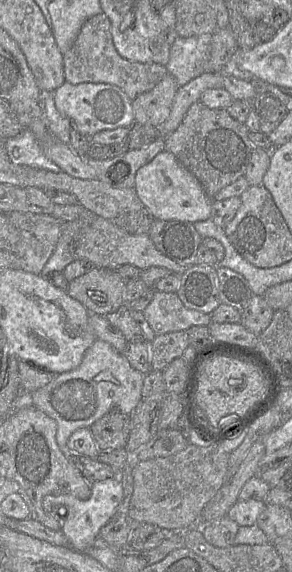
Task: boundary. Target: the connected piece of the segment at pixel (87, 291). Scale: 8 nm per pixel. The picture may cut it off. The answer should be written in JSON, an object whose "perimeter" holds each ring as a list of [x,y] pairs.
{"perimeter":[[[93,266],[70,281],[66,291],[90,314],[105,316],[124,304],[125,285],[126,282],[114,270]]]}

